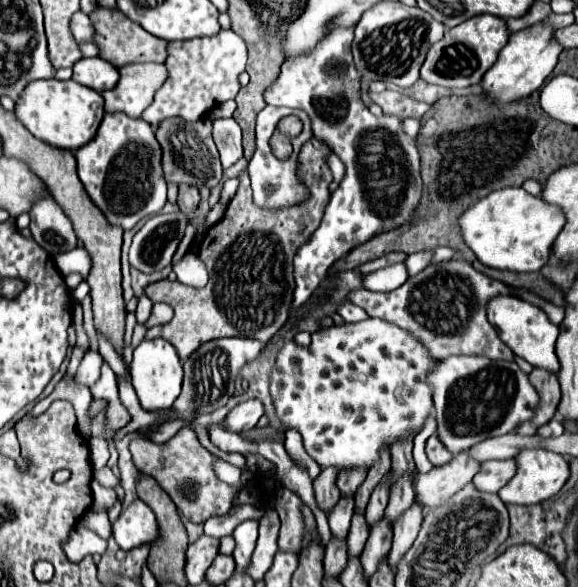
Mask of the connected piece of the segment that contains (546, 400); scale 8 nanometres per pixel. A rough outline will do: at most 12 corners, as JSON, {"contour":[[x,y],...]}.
{"contour":[[533,368],[539,394],[533,426],[547,424],[561,398],[557,376]]}

